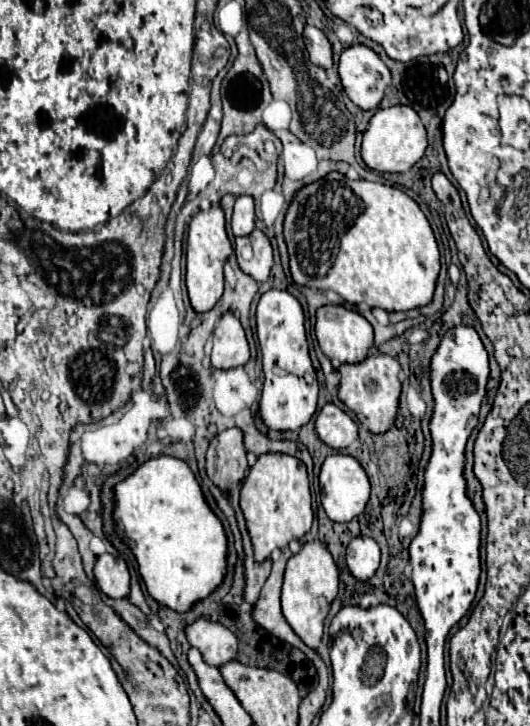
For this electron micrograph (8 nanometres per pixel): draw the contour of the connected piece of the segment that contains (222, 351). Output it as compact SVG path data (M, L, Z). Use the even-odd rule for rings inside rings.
M225 312L213 332L211 366L219 370L229 370L243 366L249 360L249 344L241 322L235 314Z

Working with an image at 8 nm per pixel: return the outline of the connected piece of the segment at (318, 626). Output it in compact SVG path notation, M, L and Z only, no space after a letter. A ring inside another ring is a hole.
M309 542L301 548L299 554L289 558L281 590L281 612L287 624L293 628L293 632L313 650L317 650L321 642L323 624L329 614L331 602L337 598L337 588L339 588L337 566L329 550L321 542Z

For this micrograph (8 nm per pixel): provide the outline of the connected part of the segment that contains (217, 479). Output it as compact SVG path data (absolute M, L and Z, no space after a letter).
M231 428L221 432L219 436L215 436L215 440L209 444L207 450L207 476L209 480L221 490L221 492L229 492L231 488L235 488L247 468L247 456L245 456L245 448L243 448L243 434L239 428Z

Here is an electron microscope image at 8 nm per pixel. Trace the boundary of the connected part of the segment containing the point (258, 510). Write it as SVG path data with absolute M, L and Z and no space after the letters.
M287 454L259 456L243 482L241 510L251 536L255 562L267 560L275 548L283 548L293 538L305 536L313 523L312 498L305 464Z

